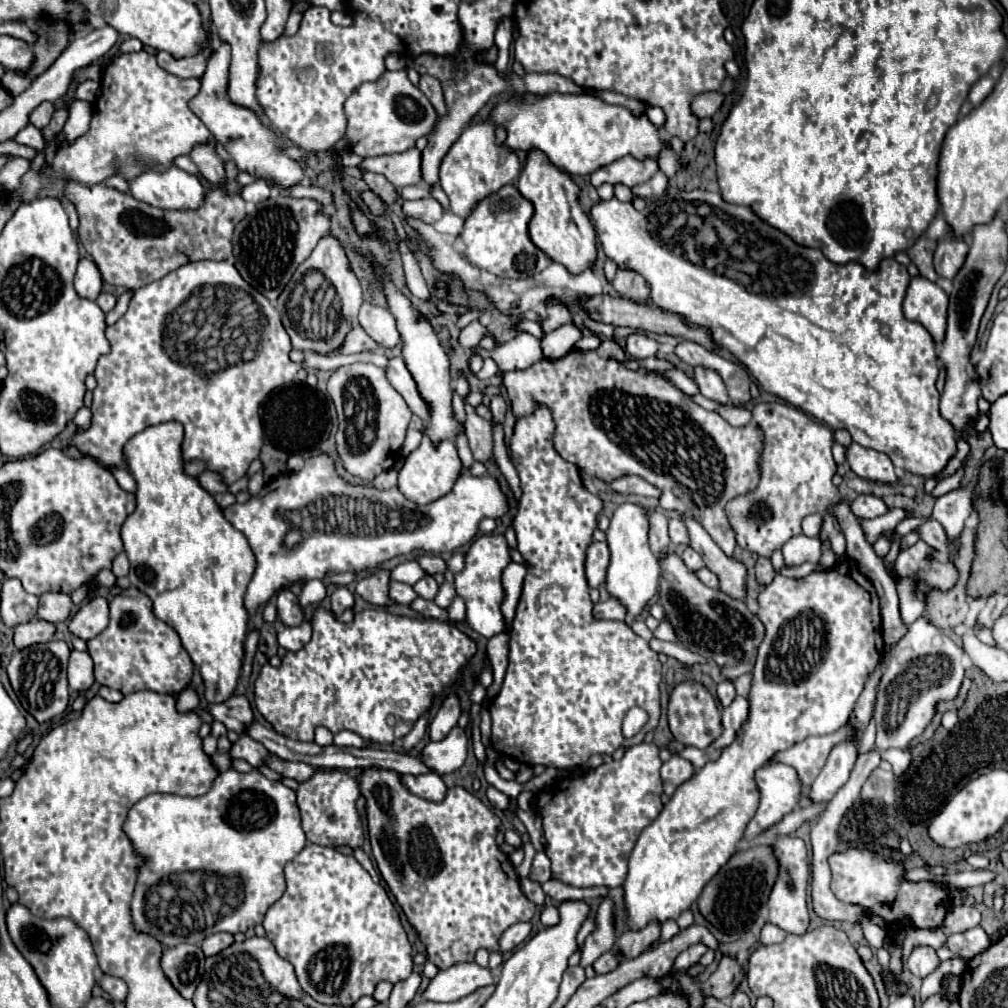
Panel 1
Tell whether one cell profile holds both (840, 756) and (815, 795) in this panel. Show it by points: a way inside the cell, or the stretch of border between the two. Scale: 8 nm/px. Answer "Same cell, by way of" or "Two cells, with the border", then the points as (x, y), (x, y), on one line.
Same cell, by way of (836, 776)

